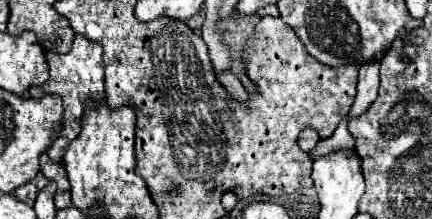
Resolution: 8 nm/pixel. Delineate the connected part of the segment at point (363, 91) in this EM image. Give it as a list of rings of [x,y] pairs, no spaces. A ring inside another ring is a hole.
[[[367,64],[367,68],[359,68],[357,96],[347,114],[349,120],[367,112],[367,108],[377,98],[377,88],[379,88],[379,64]]]

